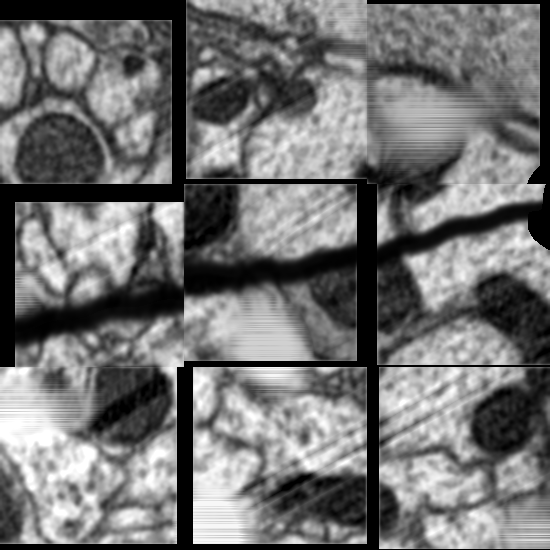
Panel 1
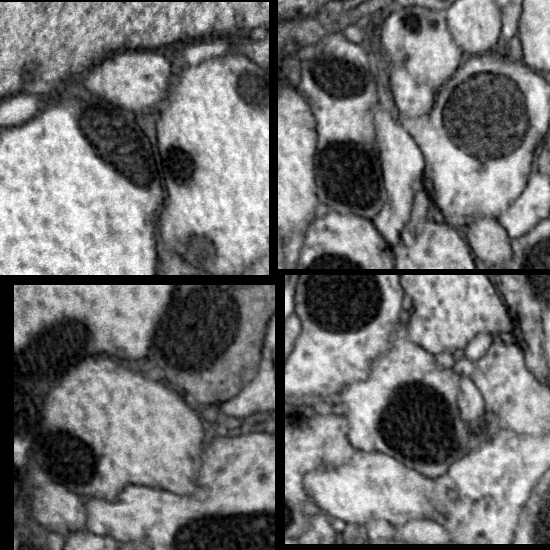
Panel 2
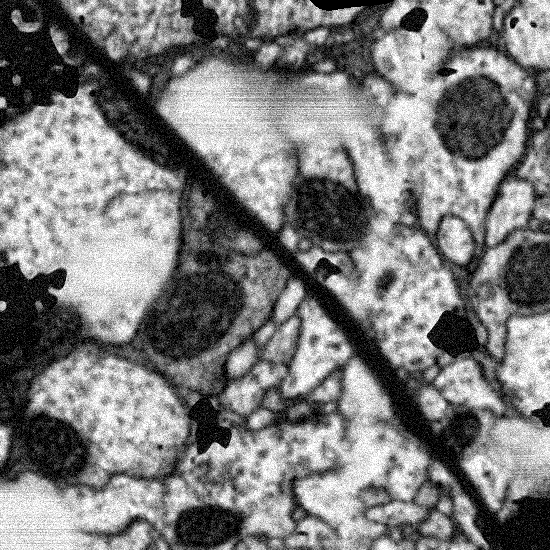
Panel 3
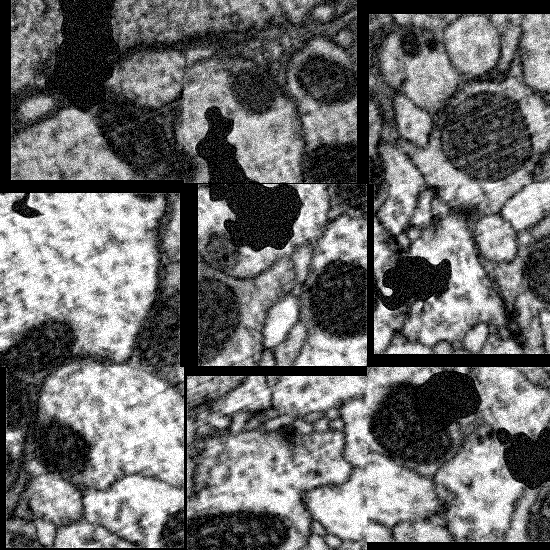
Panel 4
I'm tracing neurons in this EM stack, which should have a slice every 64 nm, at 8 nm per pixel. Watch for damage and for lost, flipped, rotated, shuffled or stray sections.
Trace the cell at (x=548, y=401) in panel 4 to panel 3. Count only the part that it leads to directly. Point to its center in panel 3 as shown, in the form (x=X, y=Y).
(x=462, y=383)

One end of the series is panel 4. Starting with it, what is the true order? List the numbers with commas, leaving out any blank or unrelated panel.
4, 2, 1, 3

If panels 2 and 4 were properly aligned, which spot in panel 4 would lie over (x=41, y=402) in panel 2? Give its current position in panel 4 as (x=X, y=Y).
(x=33, y=390)

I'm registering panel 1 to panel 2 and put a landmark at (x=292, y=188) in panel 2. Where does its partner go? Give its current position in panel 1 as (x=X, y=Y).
(x=257, y=219)

